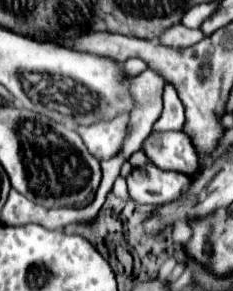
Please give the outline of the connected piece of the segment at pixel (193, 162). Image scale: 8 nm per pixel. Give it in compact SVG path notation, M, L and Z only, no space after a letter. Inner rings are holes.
M167 131L149 135L143 143L145 155L159 169L179 171L189 177L195 177L201 171L199 155L189 139L189 135L181 131Z

